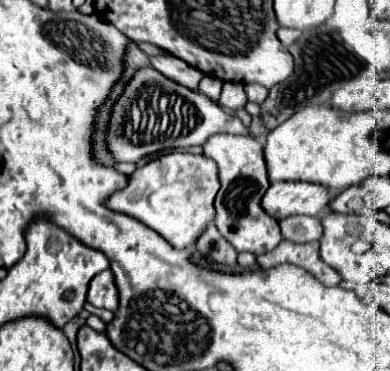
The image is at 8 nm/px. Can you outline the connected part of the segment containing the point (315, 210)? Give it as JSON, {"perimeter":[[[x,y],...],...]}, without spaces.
{"perimeter":[[[278,181],[278,185],[270,185],[270,189],[266,191],[262,199],[262,207],[266,209],[268,215],[280,221],[290,215],[320,215],[322,209],[326,209],[332,199],[334,193],[322,189],[322,185],[302,185],[300,181]]]}

